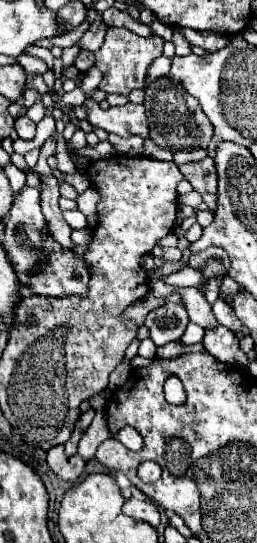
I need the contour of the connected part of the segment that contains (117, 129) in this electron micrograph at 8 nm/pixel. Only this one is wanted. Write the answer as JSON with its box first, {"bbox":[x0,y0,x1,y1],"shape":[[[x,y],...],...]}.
{"bbox":[83,101,149,139],"shape":[[[97,101],[83,103],[87,109],[87,121],[93,127],[101,127],[107,133],[117,133],[121,137],[129,135],[141,135],[143,139],[149,137],[147,117],[145,117],[145,105],[127,103],[123,107],[109,107],[109,111],[103,111]]]}

